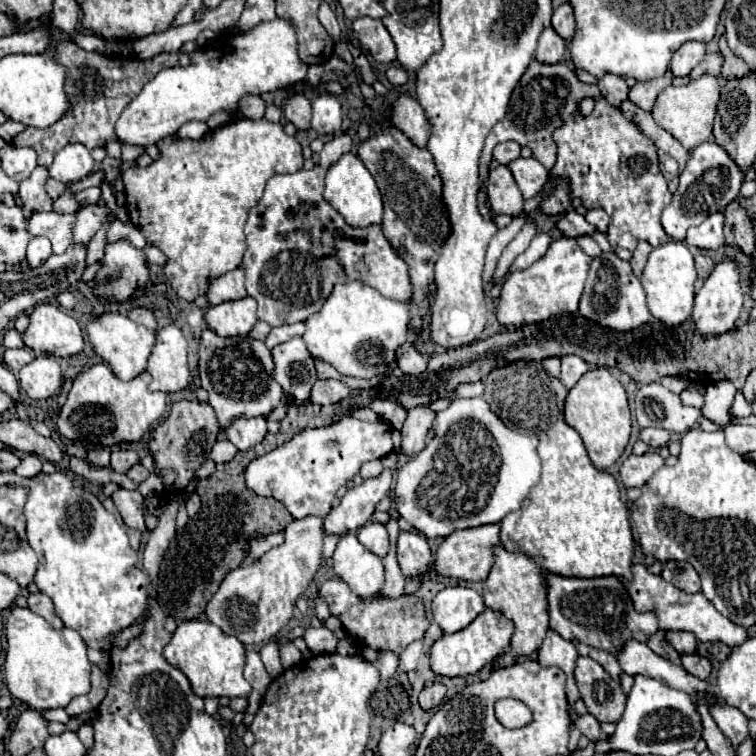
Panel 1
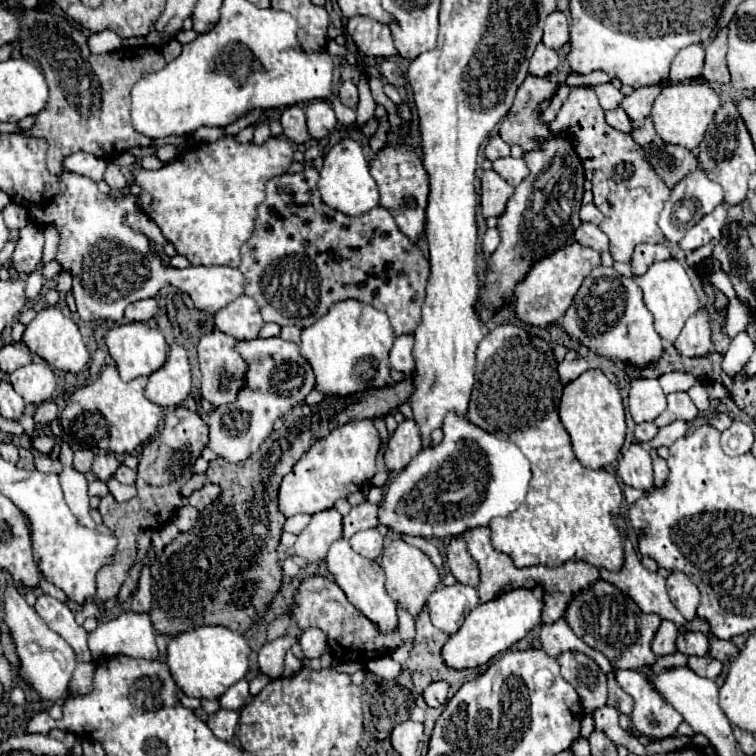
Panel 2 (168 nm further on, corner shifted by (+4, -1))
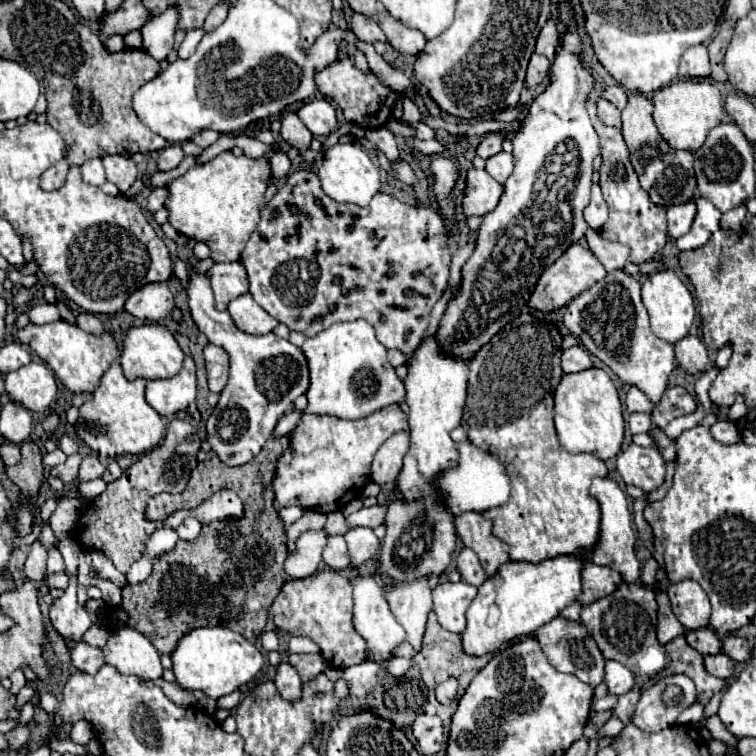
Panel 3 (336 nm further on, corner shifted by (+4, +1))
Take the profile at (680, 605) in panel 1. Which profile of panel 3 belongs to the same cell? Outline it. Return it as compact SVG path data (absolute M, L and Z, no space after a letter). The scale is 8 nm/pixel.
M595 478L591 484L591 494L599 500L601 504L601 534L597 548L591 552L591 560L597 566L607 566L619 574L623 574L625 584L637 584L643 586L641 582L641 564L635 558L635 532L631 528L631 512L627 506L627 498L617 486L615 480L611 478Z

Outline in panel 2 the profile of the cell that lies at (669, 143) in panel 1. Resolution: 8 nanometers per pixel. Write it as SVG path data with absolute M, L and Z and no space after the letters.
M615 108L615 110L609 110L605 114L605 120L609 126L621 130L621 132L631 132L631 122L627 120L627 114L621 110L621 108Z

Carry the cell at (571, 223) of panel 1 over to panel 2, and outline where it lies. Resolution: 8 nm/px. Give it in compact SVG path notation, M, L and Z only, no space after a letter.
M583 222L577 230L575 230L575 240L587 248L593 248L597 252L607 252L609 250L609 238L595 226L595 224L587 224Z

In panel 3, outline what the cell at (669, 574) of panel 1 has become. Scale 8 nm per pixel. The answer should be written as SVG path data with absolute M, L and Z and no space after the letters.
M681 580L667 586L667 596L671 600L677 620L687 630L697 630L707 626L711 604L705 590L695 580Z

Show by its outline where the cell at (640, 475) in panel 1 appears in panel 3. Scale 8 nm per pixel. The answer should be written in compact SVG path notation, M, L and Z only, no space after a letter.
M631 444L617 456L617 472L625 484L651 492L663 484L665 462L659 450Z

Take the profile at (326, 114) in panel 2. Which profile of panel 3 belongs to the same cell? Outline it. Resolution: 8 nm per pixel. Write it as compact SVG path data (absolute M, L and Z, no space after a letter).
M317 98L297 110L301 122L313 132L313 136L329 136L337 128L335 108L327 98Z

